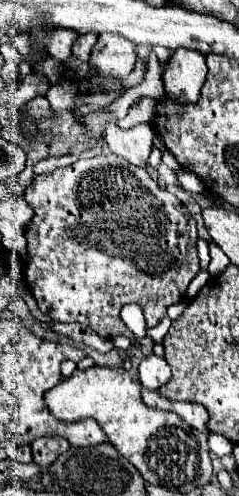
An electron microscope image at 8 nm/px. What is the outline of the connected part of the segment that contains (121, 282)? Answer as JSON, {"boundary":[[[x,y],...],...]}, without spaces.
{"boundary":[[[101,155],[101,157],[93,157],[93,159],[81,159],[69,167],[61,167],[55,169],[53,173],[41,173],[33,177],[33,183],[25,189],[25,201],[31,205],[33,209],[33,217],[25,227],[25,239],[27,239],[27,249],[25,249],[23,275],[30,286],[31,295],[35,297],[39,309],[43,315],[47,315],[51,319],[51,323],[81,323],[81,325],[89,325],[97,335],[105,337],[105,339],[113,339],[117,335],[129,335],[125,323],[119,317],[119,311],[123,305],[127,303],[135,303],[143,309],[145,313],[145,321],[147,327],[155,327],[163,317],[165,317],[165,309],[173,303],[179,303],[185,299],[185,289],[189,285],[189,281],[199,273],[199,257],[197,257],[197,249],[195,249],[195,241],[197,241],[197,229],[195,229],[195,219],[191,217],[189,209],[169,191],[161,189],[157,185],[157,181],[151,179],[151,175],[135,165],[129,165],[125,159],[117,157],[117,155]]]}

